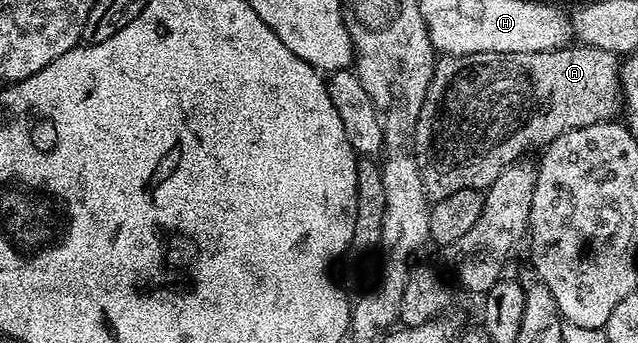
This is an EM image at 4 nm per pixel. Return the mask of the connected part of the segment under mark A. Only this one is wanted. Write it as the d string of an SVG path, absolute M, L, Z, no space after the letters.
M582 43L548 53L440 56L415 128L415 158L427 200L434 203L448 199L462 189L485 191L505 167L526 158L530 149L546 147L562 133L612 120L621 109L620 68L616 54Z

